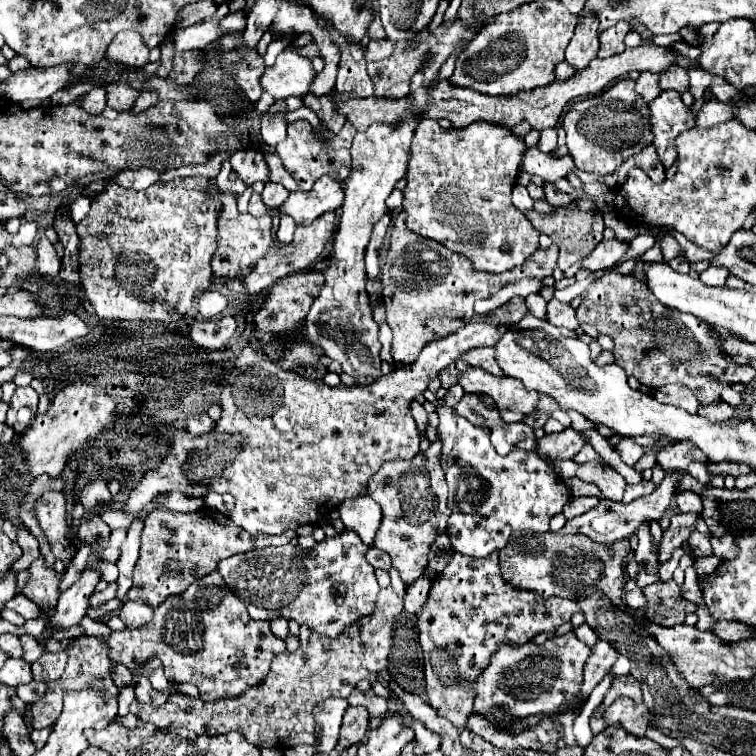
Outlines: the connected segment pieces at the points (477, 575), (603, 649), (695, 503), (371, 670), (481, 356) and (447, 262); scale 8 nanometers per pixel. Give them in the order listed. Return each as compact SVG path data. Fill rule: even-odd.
M491 552L485 558L473 558L463 554L453 554L447 568L435 578L431 584L429 596L417 616L419 624L419 644L425 656L425 680L427 680L427 700L439 716L447 718L457 730L465 730L467 718L473 710L475 692L471 692L471 684L475 684L475 676L487 668L495 648L499 644L527 644L541 632L553 632L557 626L571 620L571 616L579 612L575 600L563 598L543 598L537 592L527 592L521 588L511 588L511 584L503 582L499 576L499 554Z
M599 640L591 652L591 658L585 664L585 676L583 676L579 696L587 698L591 694L591 690L605 678L605 674L609 674L613 664L615 664L615 650L611 648L609 642Z
M689 490L687 492L677 492L675 500L677 500L679 512L701 512L703 510L699 494L695 494L695 492L689 492Z
M387 586L379 592L377 608L371 616L351 624L337 640L313 632L307 650L275 656L267 678L245 694L217 702L203 702L201 698L177 694L159 708L141 704L139 718L159 728L187 728L197 736L237 730L257 748L279 748L281 752L299 744L315 744L315 720L311 710L329 697L347 698L359 680L375 682L387 672L393 630L401 612L403 596L399 596L393 586Z
M473 348L473 350L465 352L461 358L463 358L467 364L485 368L489 374L503 376L501 368L497 368L497 362L495 362L495 358L493 358L493 348Z
M401 210L395 216L391 230L391 246L389 246L389 272L381 272L383 284L383 304L387 310L387 324L393 330L393 346L391 354L395 360L405 360L411 364L419 352L437 338L449 336L455 330L463 328L473 316L473 300L487 298L489 292L501 290L505 284L515 282L517 278L535 276L539 280L553 274L557 268L559 248L551 244L545 250L537 250L529 256L519 268L495 274L475 271L465 256L449 252L437 242L415 236L405 226L405 212ZM435 262L435 272L427 272L427 266Z

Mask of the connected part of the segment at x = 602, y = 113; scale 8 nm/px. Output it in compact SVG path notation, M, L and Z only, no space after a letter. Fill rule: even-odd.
M621 78L605 92L573 102L569 106L561 124L567 132L569 156L573 158L579 170L599 176L611 174L621 166L621 162L625 162L629 156L641 152L647 144L653 142L649 126L649 108L635 94L633 86L633 80Z

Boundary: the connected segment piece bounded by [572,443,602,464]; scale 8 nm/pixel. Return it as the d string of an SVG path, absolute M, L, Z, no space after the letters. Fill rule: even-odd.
M587 443L572 459L578 463L582 464L585 462L592 461L592 458L601 461L601 456L593 450L591 444Z

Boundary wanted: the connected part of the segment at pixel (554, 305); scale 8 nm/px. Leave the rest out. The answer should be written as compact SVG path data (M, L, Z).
M555 298L549 302L547 320L553 326L559 326L559 328L571 328L571 330L575 330L579 326L579 320L575 316L575 310L569 304L563 304L563 302L555 300Z

